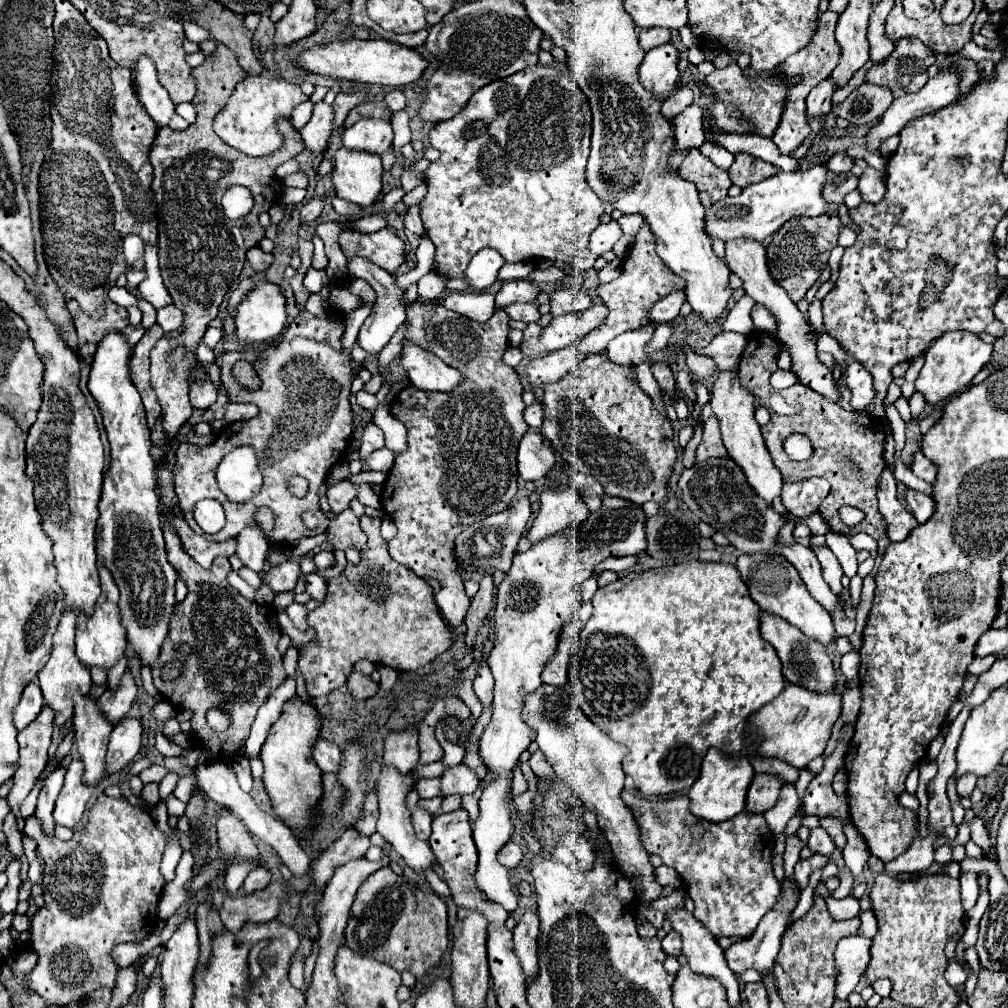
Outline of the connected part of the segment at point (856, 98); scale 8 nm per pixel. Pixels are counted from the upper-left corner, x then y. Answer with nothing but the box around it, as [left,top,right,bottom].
[832,84,892,124]

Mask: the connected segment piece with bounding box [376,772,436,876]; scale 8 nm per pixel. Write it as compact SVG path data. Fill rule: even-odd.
M382 772L378 782L376 782L376 792L378 792L378 798L380 798L380 820L378 820L378 832L388 840L392 842L394 850L404 858L404 862L418 874L426 874L428 870L434 870L434 854L430 850L430 844L416 838L416 832L414 832L414 826L412 826L412 818L410 818L410 812L406 810L404 806L404 798L408 794L408 790L414 786L414 780L408 778L408 776L396 776L396 772Z

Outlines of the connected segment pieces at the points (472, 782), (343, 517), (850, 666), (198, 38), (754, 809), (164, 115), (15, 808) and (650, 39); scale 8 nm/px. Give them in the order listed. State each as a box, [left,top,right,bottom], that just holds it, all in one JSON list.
[[442,762,480,796],[328,508,366,550],[842,650,860,680],[184,20,210,44],[744,774,782,814],[134,56,174,128],[6,708,52,818],[638,28,670,52]]

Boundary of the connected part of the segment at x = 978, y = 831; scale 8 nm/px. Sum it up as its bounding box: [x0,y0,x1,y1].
[972,816,998,864]

